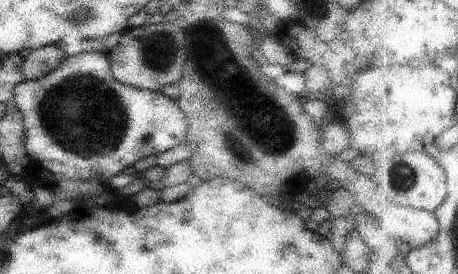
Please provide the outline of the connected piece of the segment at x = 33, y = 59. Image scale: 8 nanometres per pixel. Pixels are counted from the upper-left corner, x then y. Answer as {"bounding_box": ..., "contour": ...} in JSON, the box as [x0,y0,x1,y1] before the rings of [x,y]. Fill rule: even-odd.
{"bounding_box":[22,45,67,80],"contour":[[[46,45],[24,53],[22,70],[26,80],[39,80],[54,72],[67,57],[58,45]]]}

